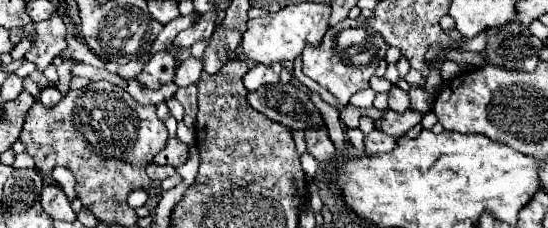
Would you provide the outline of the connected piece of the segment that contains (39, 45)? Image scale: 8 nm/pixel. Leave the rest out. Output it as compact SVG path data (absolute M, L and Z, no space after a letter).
M53 16L53 20L33 24L35 28L35 40L25 54L27 60L37 64L37 70L43 72L55 56L59 56L67 48L67 28L59 16Z

